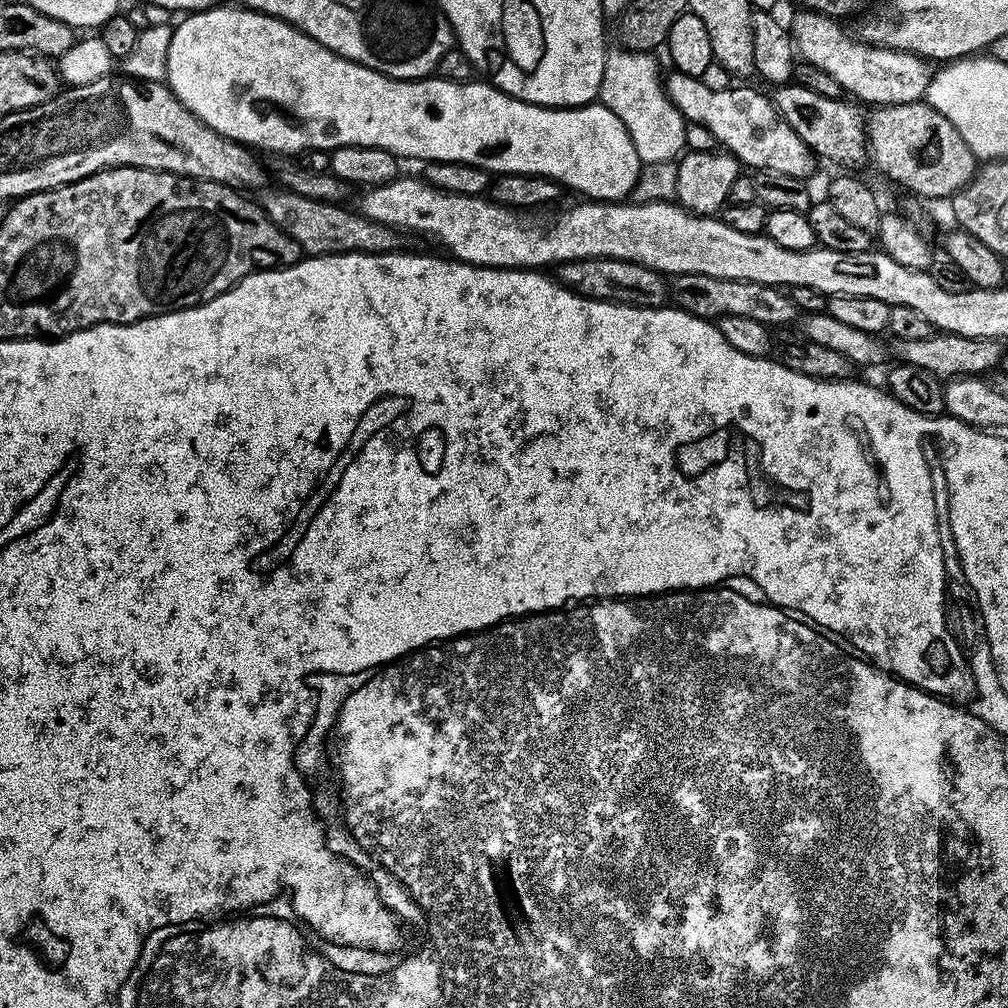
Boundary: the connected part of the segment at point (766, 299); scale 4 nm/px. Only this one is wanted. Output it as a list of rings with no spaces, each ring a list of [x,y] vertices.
[[[688,274],[675,277],[670,284],[670,298],[673,305],[683,312],[688,312],[692,316],[700,319],[716,320],[726,314],[741,314],[743,317],[754,318],[755,321],[760,321],[769,326],[788,326],[792,320],[799,319],[799,308],[789,295],[784,295],[779,289],[773,285],[746,282],[745,280],[728,280],[714,278],[712,275]]]

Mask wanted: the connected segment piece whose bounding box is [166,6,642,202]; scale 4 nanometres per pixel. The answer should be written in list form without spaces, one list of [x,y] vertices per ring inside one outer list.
[[[217,6],[185,15],[181,20],[184,21],[180,25],[178,25],[179,23],[175,25],[174,40],[178,48],[180,44],[182,51],[192,52],[192,60],[173,59],[171,61],[170,75],[166,80],[168,87],[203,124],[210,126],[218,134],[236,140],[245,146],[251,146],[253,149],[265,148],[263,151],[268,154],[299,154],[310,148],[331,150],[342,146],[374,146],[392,152],[397,158],[409,156],[412,160],[420,160],[419,162],[449,160],[485,168],[490,174],[520,173],[528,176],[546,176],[559,181],[565,189],[573,188],[574,191],[581,192],[584,195],[581,197],[592,202],[623,201],[631,193],[639,176],[642,162],[634,150],[634,142],[630,138],[626,126],[622,126],[620,119],[605,104],[593,102],[579,108],[546,108],[539,104],[527,104],[525,100],[514,100],[487,82],[455,84],[439,78],[395,80],[389,76],[383,76],[381,72],[375,72],[366,66],[356,64],[353,60],[344,60],[328,48],[322,47],[318,41],[310,39],[305,32],[287,24],[286,21],[279,20],[277,16],[268,16],[264,12],[253,12],[251,8]]]

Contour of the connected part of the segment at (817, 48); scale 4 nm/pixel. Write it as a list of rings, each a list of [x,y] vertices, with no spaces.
[[[798,10],[788,24],[789,33],[797,53],[805,63],[822,69],[830,74],[839,85],[842,85],[845,93],[852,95],[857,101],[870,106],[904,105],[919,103],[927,93],[928,84],[932,77],[929,63],[923,57],[912,55],[909,52],[895,51],[893,48],[874,47],[871,44],[844,36],[843,30],[837,25],[835,19],[824,16],[819,12]]]

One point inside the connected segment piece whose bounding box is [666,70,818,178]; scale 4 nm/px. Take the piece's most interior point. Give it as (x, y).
(744, 122)

